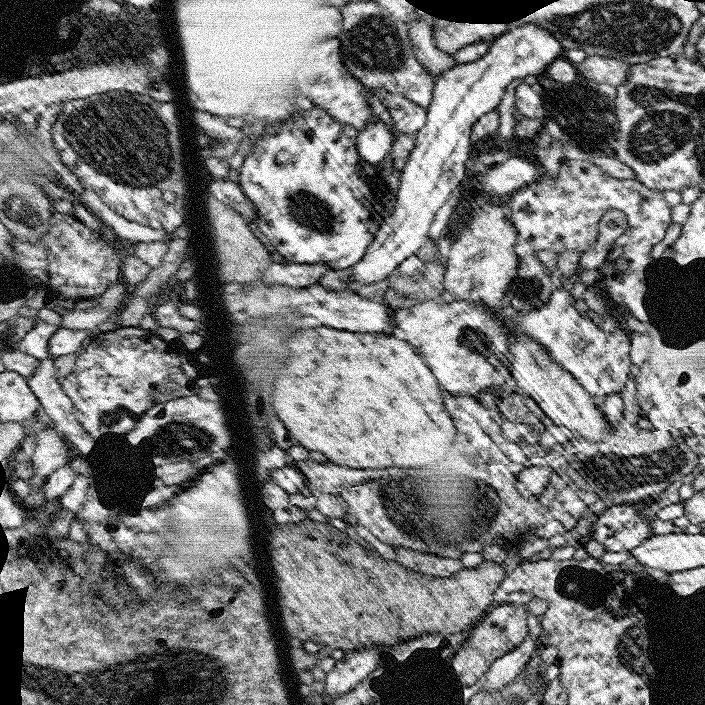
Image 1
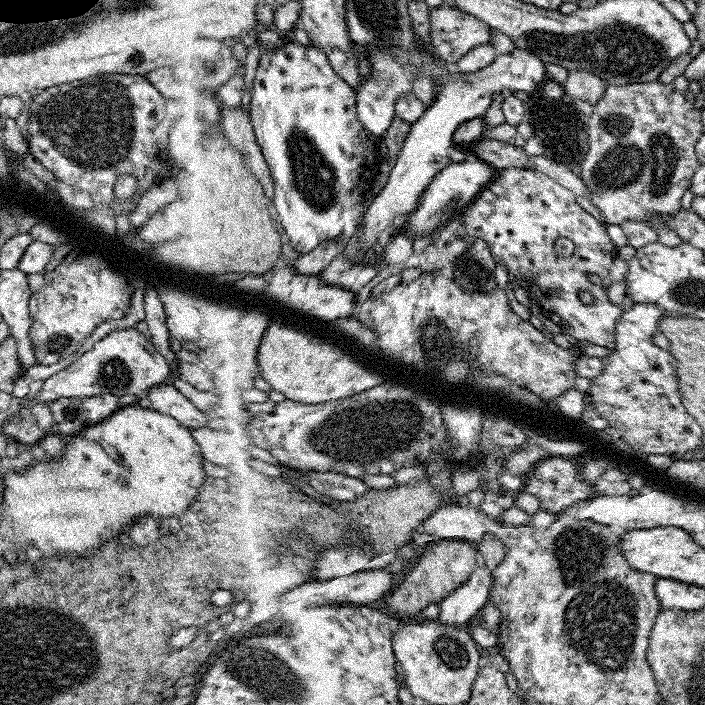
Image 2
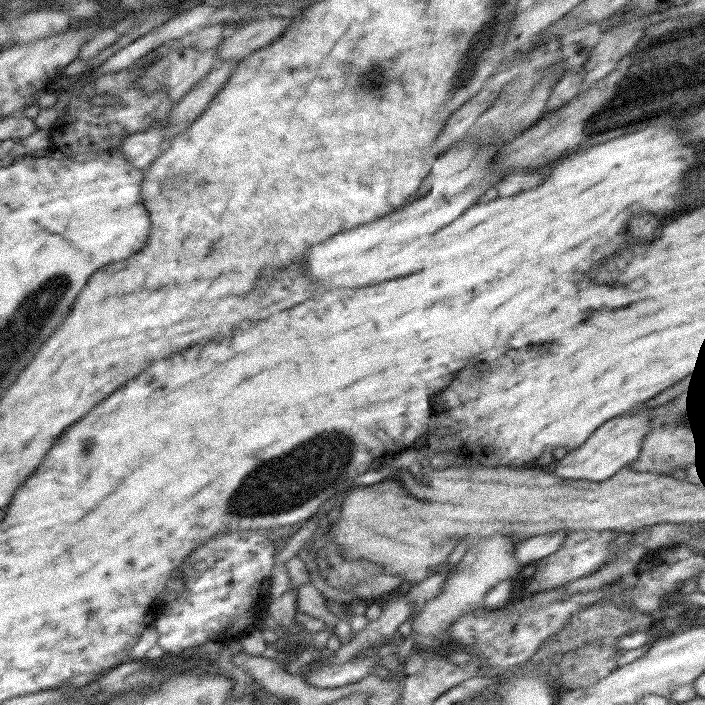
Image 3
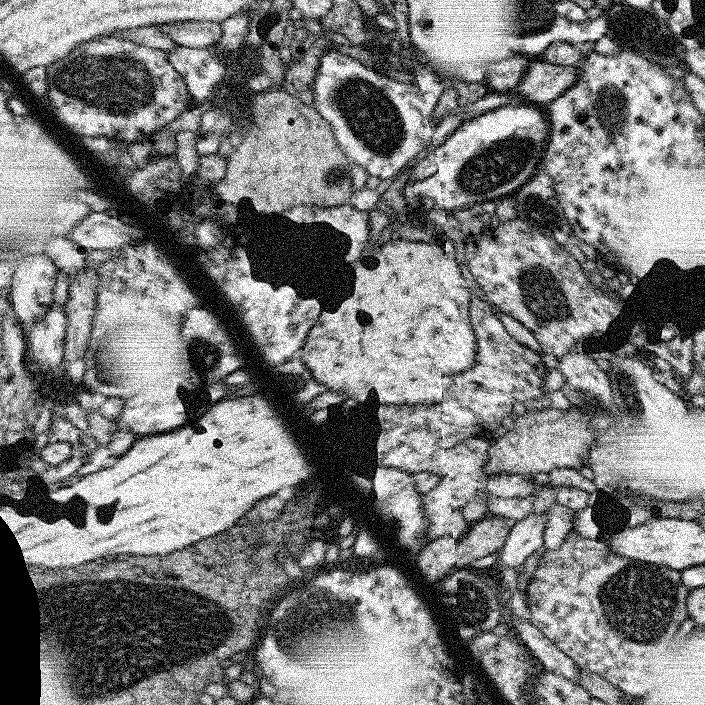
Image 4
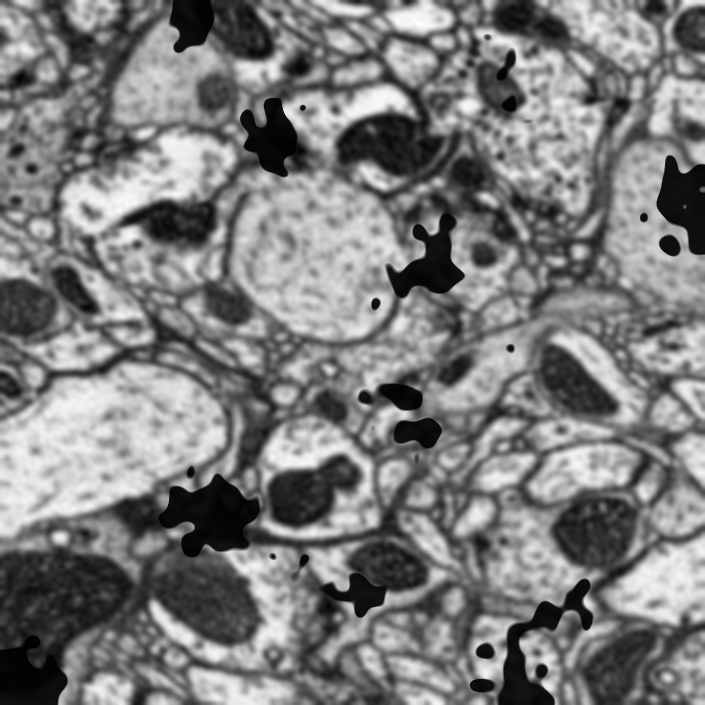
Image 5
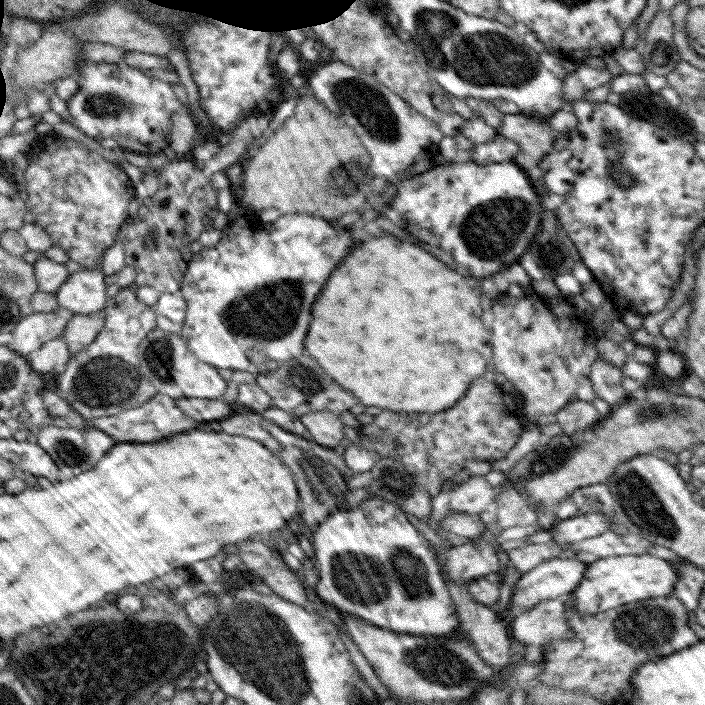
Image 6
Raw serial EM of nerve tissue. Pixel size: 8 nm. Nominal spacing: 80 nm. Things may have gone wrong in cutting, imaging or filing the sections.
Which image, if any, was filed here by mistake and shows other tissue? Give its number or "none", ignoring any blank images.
3

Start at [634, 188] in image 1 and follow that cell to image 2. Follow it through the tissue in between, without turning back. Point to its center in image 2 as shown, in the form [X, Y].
[516, 216]

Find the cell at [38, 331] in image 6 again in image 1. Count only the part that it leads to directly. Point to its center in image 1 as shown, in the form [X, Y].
[11, 396]

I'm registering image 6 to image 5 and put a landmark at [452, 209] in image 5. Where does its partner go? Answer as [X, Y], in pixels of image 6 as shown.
[537, 295]

